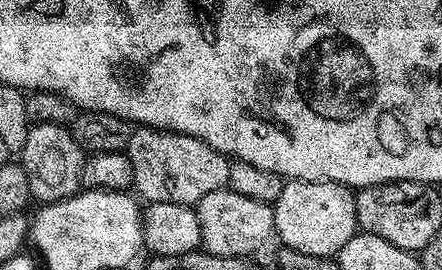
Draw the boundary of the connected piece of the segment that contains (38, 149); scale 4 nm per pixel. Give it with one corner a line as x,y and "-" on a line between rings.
37,124
29,130
21,153
21,163
32,197
43,204
52,204
75,195
84,187
83,165
85,153
75,141
70,127
61,124

